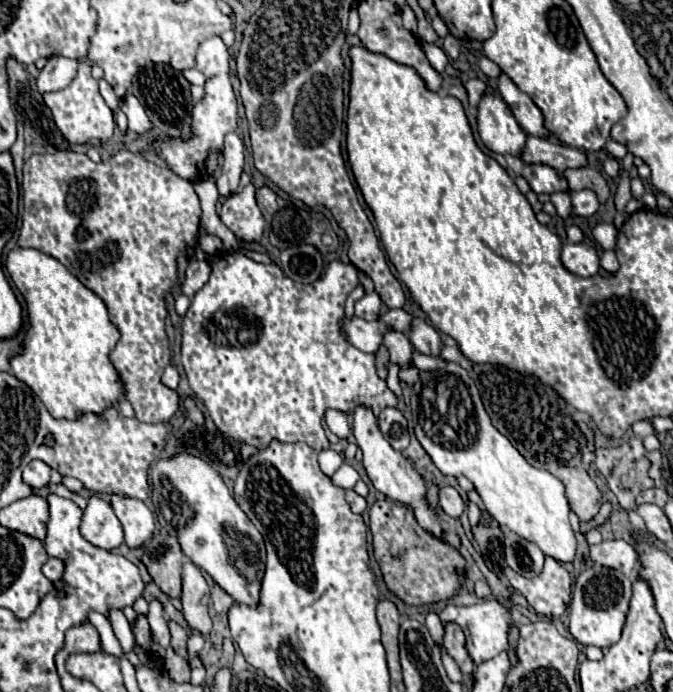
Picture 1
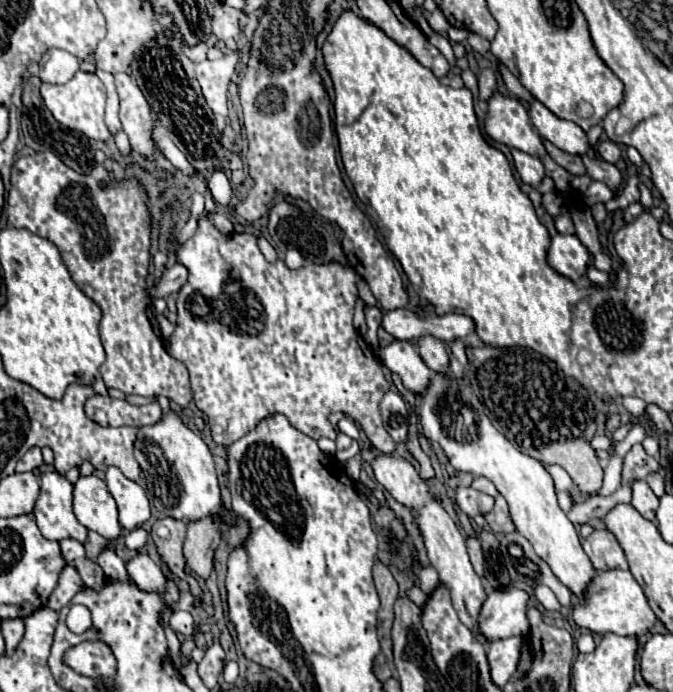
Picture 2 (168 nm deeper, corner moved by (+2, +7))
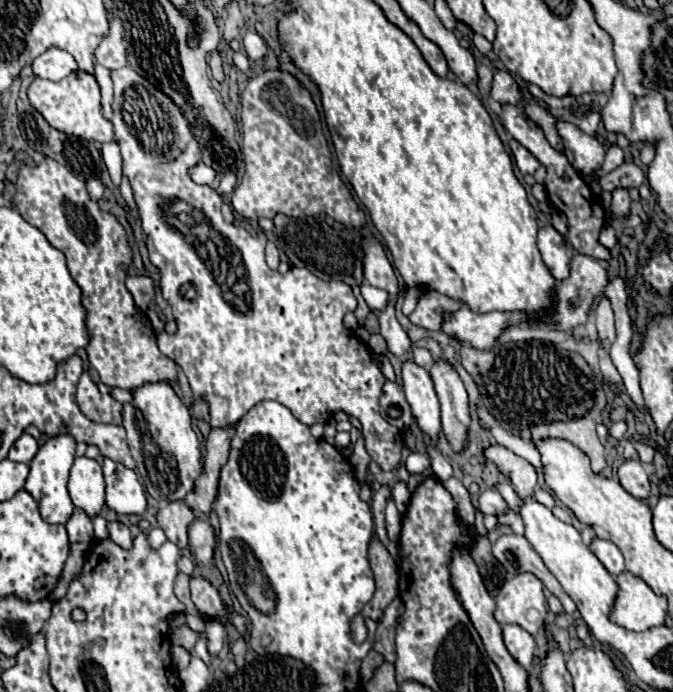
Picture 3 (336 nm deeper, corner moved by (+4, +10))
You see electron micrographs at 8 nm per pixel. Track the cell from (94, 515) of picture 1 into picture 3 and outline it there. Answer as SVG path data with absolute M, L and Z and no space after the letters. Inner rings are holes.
M80 456L74 460L68 480L68 492L76 508L80 508L88 518L98 516L106 504L106 484L102 478L102 468L96 460Z

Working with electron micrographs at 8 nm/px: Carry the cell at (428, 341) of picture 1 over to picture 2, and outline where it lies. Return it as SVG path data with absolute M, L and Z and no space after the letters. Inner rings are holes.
M424 337L418 341L422 361L434 371L450 377L450 355L446 353L444 345L434 337Z

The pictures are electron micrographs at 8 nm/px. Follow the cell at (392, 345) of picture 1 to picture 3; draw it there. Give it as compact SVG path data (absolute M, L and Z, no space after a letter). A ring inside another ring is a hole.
M406 360L402 364L402 386L418 426L436 440L440 432L440 404L428 370L414 360Z

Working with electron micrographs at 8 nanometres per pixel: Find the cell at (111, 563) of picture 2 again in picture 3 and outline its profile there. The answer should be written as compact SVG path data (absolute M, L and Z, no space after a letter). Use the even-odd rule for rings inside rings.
M96 516L96 518L94 518L94 538L96 538L96 540L110 538L110 532L108 532L108 522L106 522L102 516Z

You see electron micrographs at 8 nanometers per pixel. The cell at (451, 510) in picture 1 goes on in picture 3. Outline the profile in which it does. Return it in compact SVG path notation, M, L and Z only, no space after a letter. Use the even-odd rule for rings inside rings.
M484 490L480 496L478 496L478 510L482 514L502 514L504 510L508 508L508 504L504 502L504 498L494 492L494 490Z

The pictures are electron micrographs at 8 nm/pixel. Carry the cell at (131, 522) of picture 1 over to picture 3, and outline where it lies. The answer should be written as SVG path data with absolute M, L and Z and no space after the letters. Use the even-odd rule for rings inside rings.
M110 458L104 460L102 468L106 480L106 506L120 516L142 516L146 512L146 494L136 474Z

